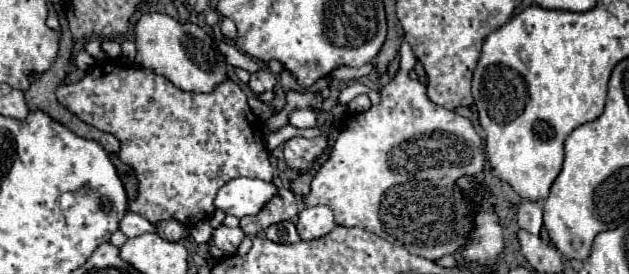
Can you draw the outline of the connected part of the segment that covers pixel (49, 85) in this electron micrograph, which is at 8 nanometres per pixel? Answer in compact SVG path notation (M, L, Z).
M61 16L61 18L59 18L59 22L61 22L61 48L59 48L57 60L55 60L55 64L53 64L47 72L43 72L41 76L37 76L37 78L31 82L31 88L25 92L27 106L29 106L29 108L37 108L37 110L41 110L41 112L49 114L53 120L61 122L63 126L67 126L67 128L69 128L71 132L75 132L77 136L87 138L87 140L95 140L95 142L99 142L99 144L101 144L107 152L117 154L117 152L119 152L119 142L117 142L117 138L115 138L113 134L105 134L105 132L101 132L101 130L97 130L97 128L93 128L93 126L89 126L89 124L81 122L75 114L71 114L69 110L65 110L65 108L57 102L57 98L55 98L55 88L57 88L57 86L63 82L63 78L67 76L67 70L69 70L69 60L71 60L71 48L73 48L73 38L71 38L71 32L69 32L69 26L67 26L65 16Z

